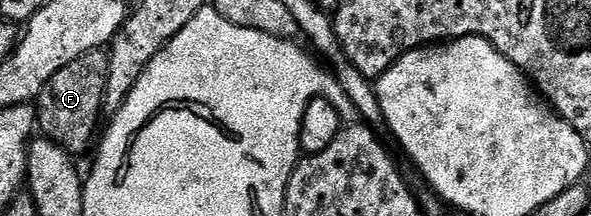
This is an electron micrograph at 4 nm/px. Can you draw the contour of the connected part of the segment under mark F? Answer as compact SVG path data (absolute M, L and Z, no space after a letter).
M93 50L72 60L72 64L60 68L60 72L56 72L56 76L52 76L48 84L44 84L36 100L37 129L72 156L79 156L90 145L95 145L96 135L99 133L98 117L103 117L104 114L102 101L106 95L109 63L109 57L102 50Z

